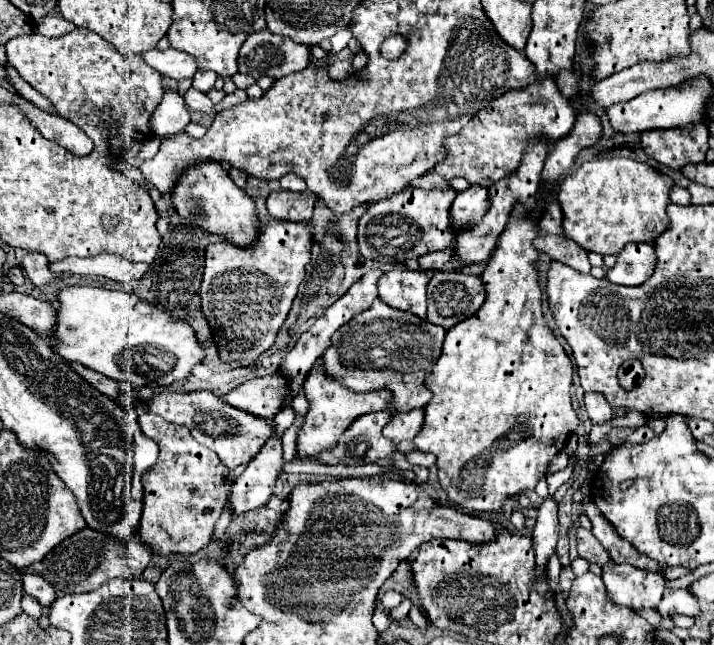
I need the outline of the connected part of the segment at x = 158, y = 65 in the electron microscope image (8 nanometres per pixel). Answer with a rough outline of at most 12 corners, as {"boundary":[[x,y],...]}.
{"boundary":[[174,48],[142,54],[148,66],[174,80],[198,70],[190,54]]}

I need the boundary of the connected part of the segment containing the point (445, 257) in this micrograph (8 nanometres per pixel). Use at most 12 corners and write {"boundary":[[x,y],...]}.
{"boundary":[[456,244],[418,258],[420,270],[440,270],[456,256]]}

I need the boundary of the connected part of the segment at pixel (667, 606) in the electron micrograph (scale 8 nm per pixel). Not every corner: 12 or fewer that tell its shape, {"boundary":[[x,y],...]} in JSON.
{"boundary":[[688,588],[668,590],[658,614],[698,616],[698,600]]}

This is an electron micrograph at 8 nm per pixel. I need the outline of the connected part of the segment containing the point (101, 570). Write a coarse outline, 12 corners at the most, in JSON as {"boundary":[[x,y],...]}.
{"boundary":[[92,528],[60,542],[32,572],[62,594],[144,572],[150,550]]}

